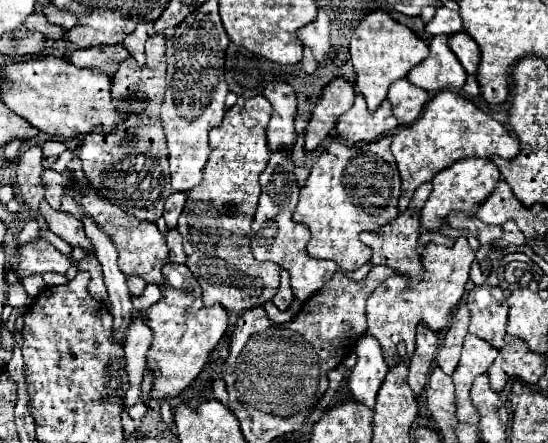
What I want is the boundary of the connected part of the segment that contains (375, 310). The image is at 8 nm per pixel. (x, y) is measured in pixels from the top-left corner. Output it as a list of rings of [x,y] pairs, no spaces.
[[[464,236],[454,238],[452,246],[430,242],[422,250],[422,262],[424,262],[422,280],[410,284],[408,276],[394,274],[372,292],[366,306],[368,334],[372,334],[380,342],[384,358],[388,358],[390,354],[394,356],[398,342],[406,342],[408,354],[412,354],[415,350],[416,326],[420,322],[426,322],[428,328],[434,332],[442,330],[448,324],[448,312],[462,300],[466,292],[472,260],[474,260],[474,252],[470,250],[468,240]]]

